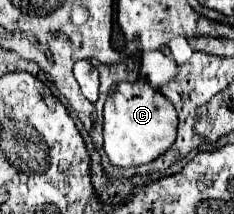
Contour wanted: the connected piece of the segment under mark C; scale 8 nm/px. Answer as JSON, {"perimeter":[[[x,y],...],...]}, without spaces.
{"perimeter":[[[147,80],[119,82],[107,96],[105,102],[105,152],[115,166],[137,166],[159,158],[173,142],[177,134],[177,112],[171,100],[159,90],[149,86]]]}

